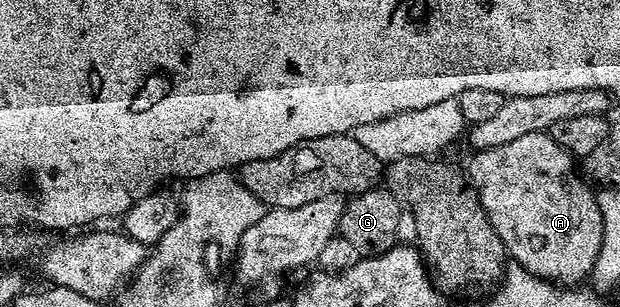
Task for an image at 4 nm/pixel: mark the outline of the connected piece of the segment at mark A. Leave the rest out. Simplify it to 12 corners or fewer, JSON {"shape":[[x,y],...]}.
{"shape":[[550,133],[475,151],[469,178],[508,256],[582,284],[596,192]]}

